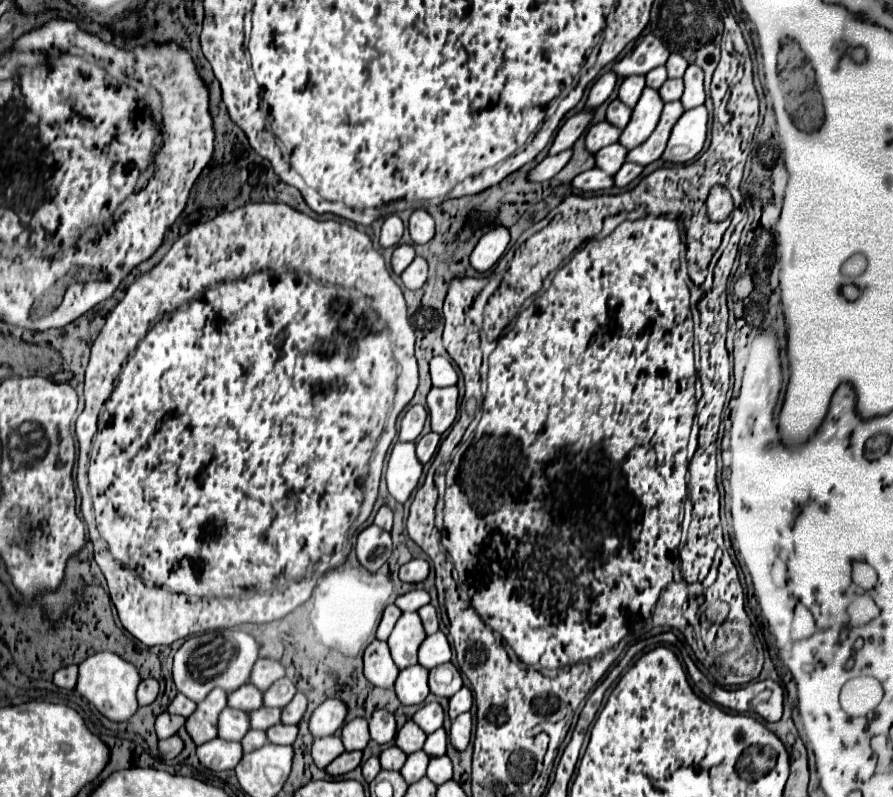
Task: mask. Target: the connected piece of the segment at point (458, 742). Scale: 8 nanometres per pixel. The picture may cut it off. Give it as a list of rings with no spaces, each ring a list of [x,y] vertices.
[[[464,712],[452,722],[450,744],[454,744],[458,750],[466,750],[466,746],[470,744],[470,734],[472,734],[472,714]]]

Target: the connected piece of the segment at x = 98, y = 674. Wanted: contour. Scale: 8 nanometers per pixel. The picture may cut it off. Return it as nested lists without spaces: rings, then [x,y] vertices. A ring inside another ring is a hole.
[[[98,652],[90,658],[86,658],[80,664],[80,676],[76,690],[106,718],[122,722],[128,720],[136,710],[138,710],[138,700],[136,700],[136,688],[140,684],[140,674],[138,668],[124,658],[120,658],[114,652]]]

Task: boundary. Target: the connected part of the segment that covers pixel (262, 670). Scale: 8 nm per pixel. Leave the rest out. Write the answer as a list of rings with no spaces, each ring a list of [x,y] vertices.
[[[260,658],[256,664],[254,664],[254,670],[252,670],[252,676],[250,676],[250,684],[256,684],[256,688],[260,690],[268,690],[276,680],[284,678],[286,672],[284,672],[284,666],[278,662],[278,660],[272,660],[272,658]]]

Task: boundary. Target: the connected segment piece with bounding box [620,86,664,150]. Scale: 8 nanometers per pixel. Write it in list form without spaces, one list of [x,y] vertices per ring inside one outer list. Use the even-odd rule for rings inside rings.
[[[646,86],[632,112],[628,126],[624,128],[624,132],[620,136],[620,144],[626,146],[628,150],[632,150],[632,148],[640,146],[642,142],[646,142],[660,120],[662,106],[664,106],[664,102],[662,102],[658,90],[652,90]]]

